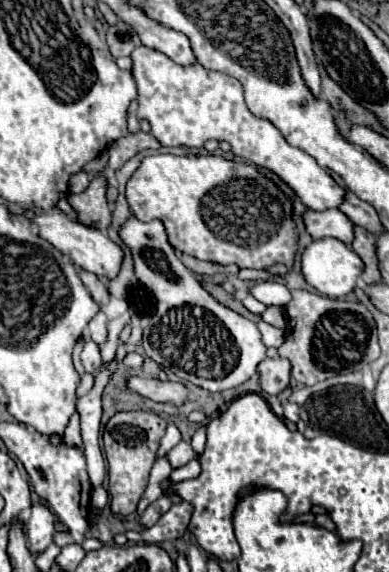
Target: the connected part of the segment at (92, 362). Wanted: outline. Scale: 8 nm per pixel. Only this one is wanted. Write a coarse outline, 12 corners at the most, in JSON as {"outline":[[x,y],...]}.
{"outline":[[87,340],[81,352],[85,372],[93,374],[101,368],[99,346]]}

